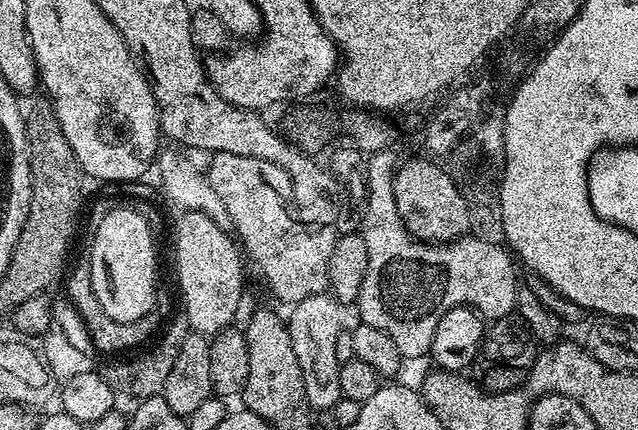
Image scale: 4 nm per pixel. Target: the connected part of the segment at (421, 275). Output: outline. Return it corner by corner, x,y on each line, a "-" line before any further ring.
373,162
366,173
368,201
364,204
362,224
362,234
366,241
366,277
362,277
362,289
354,307
360,310
359,322
374,325
374,329
382,329
382,333
386,333
386,337
398,345
401,360
408,361
420,359
423,355
425,358
431,352
434,329
438,329
438,321
442,321
450,309
470,307
488,321
513,314
518,282
516,271
512,268
513,256
499,242
487,243
484,239
465,237
443,245
429,245
413,239
398,217
394,197
386,197
386,187
382,187
384,166
383,162

